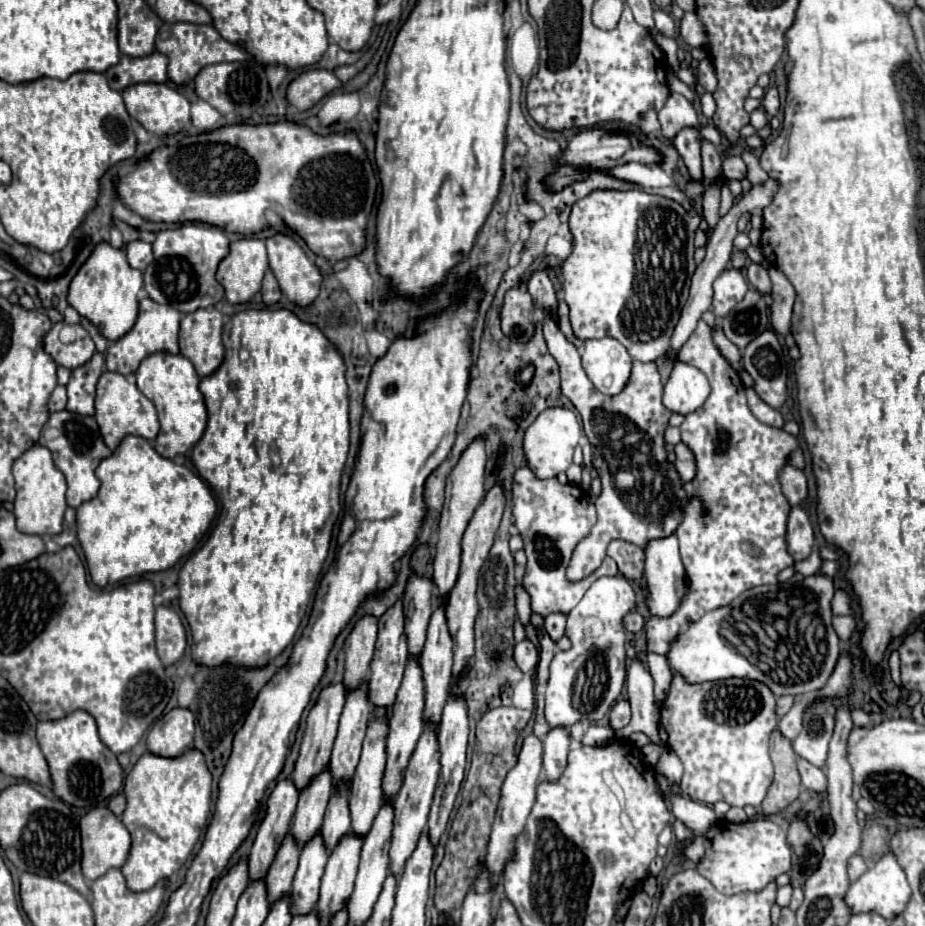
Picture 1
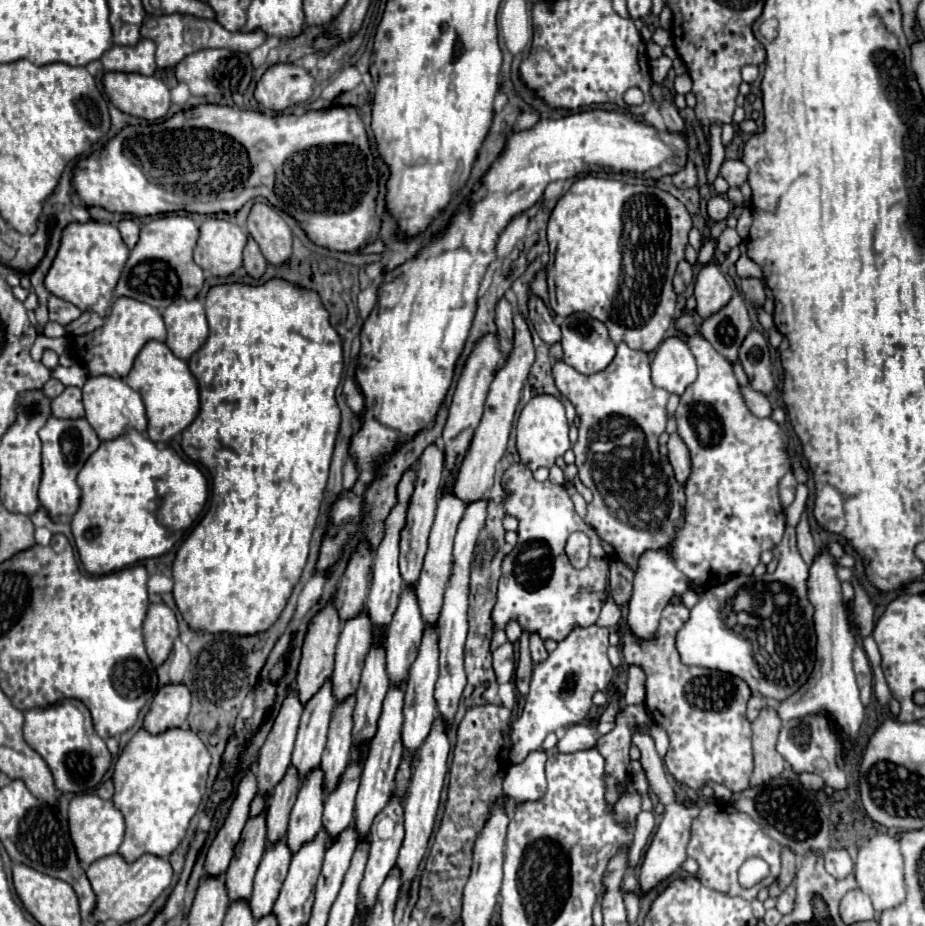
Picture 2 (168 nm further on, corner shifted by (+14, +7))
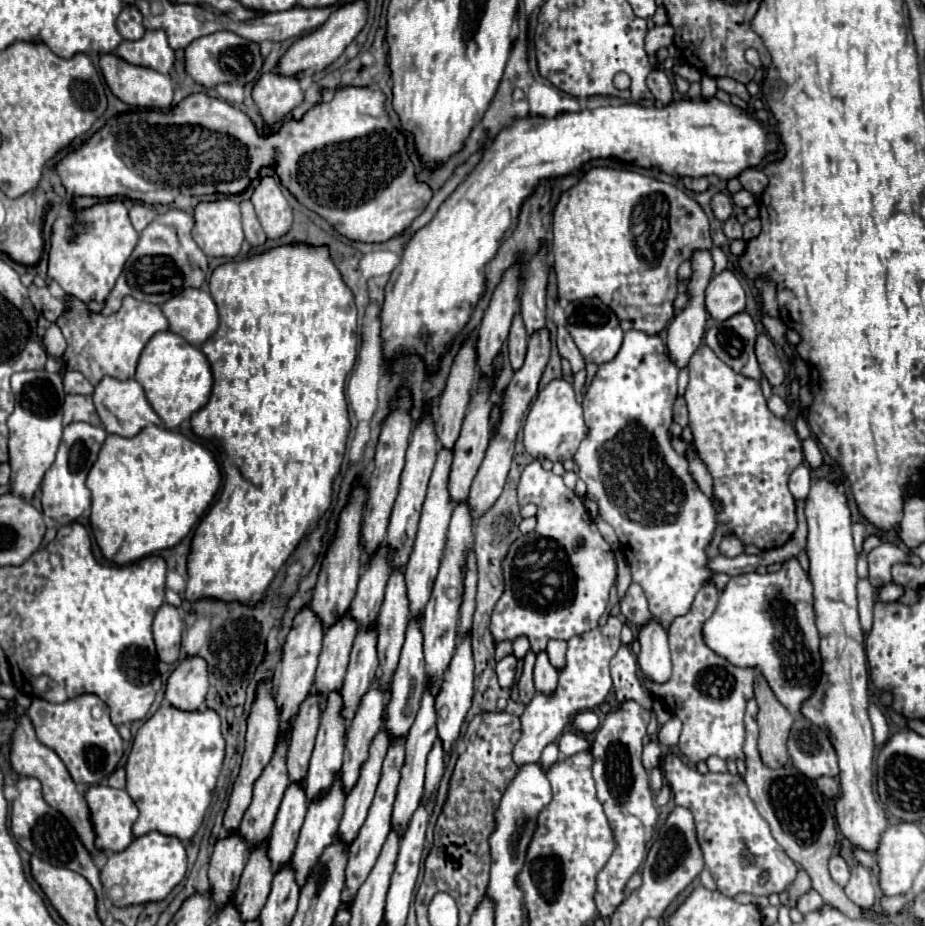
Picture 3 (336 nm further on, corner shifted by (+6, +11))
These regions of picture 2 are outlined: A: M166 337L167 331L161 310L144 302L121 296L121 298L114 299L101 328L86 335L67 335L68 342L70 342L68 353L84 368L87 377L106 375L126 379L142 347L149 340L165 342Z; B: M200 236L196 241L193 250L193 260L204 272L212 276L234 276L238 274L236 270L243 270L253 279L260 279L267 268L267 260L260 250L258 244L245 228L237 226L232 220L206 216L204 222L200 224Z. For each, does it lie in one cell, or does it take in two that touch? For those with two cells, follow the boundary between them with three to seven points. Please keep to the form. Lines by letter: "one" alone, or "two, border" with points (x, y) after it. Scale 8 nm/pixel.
A: one
B: two, border (248, 234), (242, 251), (242, 269)

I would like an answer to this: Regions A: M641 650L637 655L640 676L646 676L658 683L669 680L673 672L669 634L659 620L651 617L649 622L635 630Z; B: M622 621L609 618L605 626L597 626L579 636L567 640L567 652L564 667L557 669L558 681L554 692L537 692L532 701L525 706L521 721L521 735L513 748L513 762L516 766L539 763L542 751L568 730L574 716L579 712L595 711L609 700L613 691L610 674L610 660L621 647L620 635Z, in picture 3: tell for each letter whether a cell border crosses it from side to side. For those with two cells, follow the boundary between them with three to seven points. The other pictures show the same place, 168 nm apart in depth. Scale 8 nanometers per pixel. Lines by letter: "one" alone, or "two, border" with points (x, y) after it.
A: one
B: one

